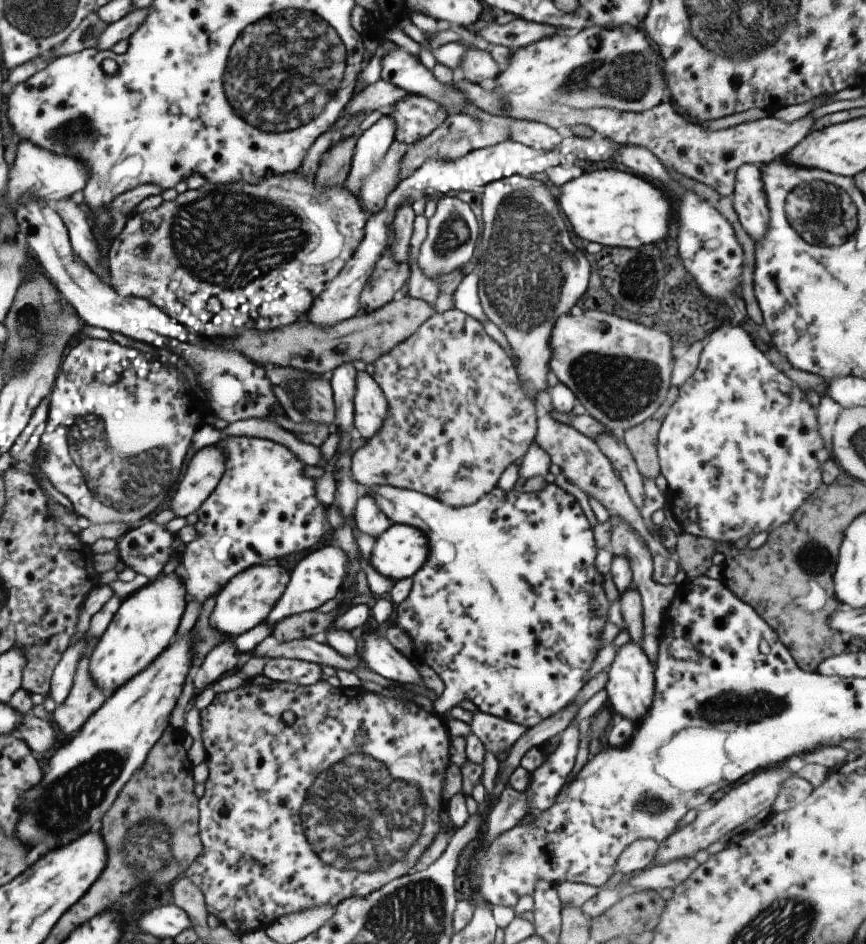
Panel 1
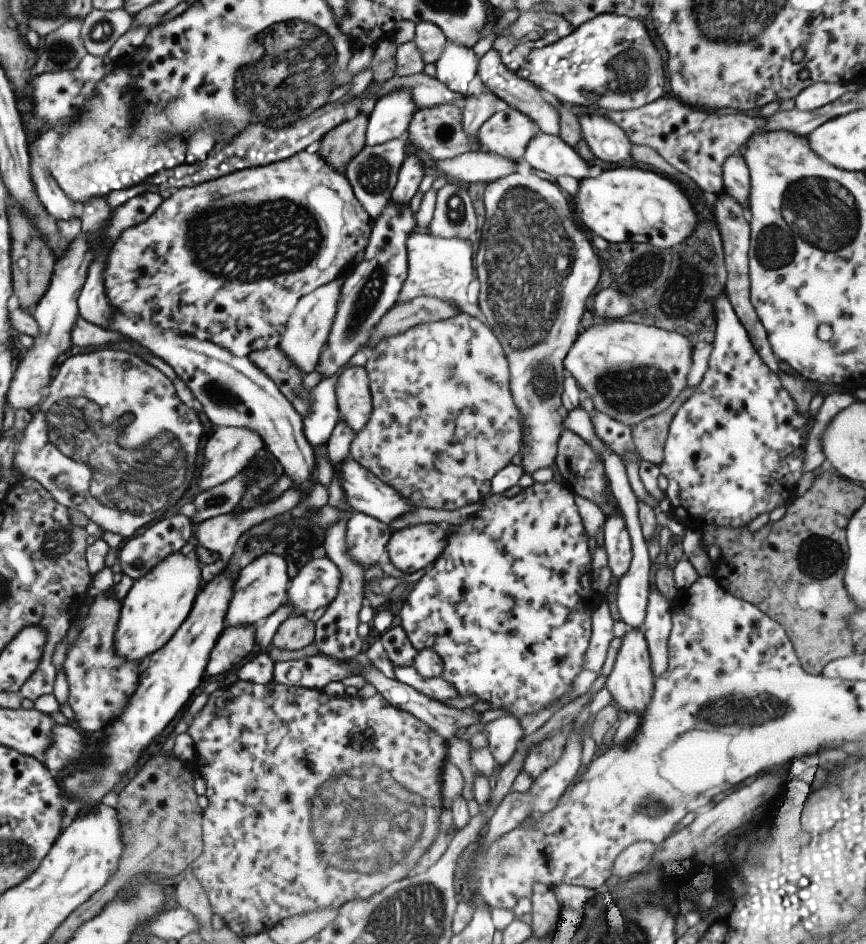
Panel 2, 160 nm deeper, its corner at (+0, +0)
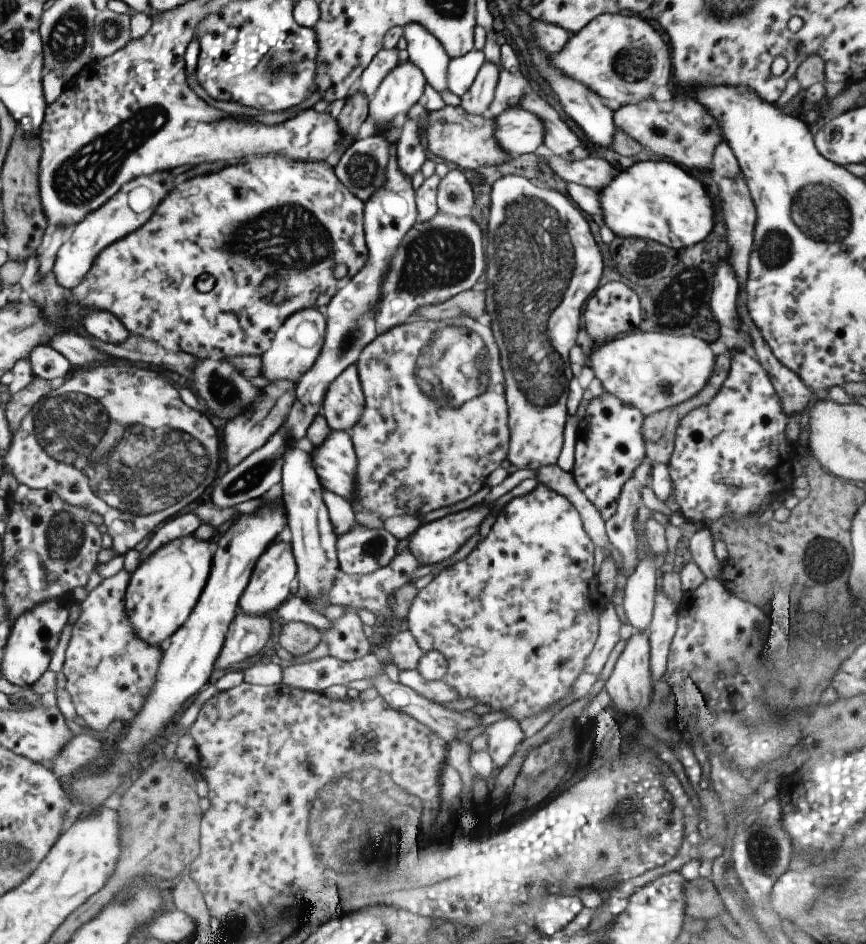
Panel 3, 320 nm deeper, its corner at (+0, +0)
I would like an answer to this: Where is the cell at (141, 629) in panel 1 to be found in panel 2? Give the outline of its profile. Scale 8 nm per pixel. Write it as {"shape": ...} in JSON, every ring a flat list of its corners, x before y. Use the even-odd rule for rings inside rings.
{"shape":[[177,551,165,556,149,572,133,581,120,602,114,634,116,655,121,659,141,662,142,658,158,651,173,636,185,620,200,589,199,564,192,554,183,555]]}

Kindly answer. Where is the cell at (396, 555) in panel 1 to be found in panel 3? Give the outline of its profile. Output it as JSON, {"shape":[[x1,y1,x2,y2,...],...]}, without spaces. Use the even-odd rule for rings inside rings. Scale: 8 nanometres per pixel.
{"shape":[[477,503,476,505,461,511,446,514,444,517,429,522,423,526,418,526,415,532,408,536,407,550,415,557,419,565,439,564,447,560,451,554,455,554,457,549,470,537,478,532,479,522,487,516,490,506]]}

